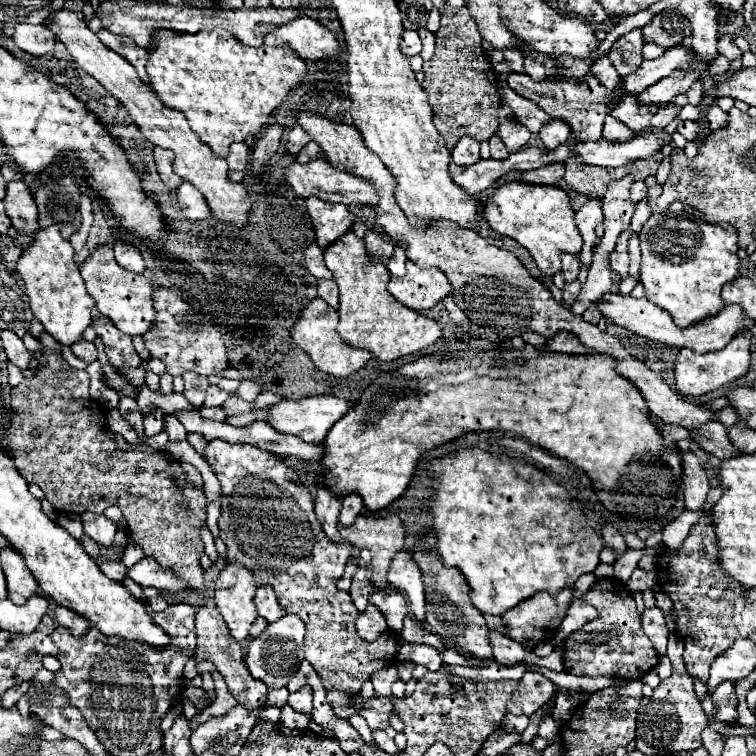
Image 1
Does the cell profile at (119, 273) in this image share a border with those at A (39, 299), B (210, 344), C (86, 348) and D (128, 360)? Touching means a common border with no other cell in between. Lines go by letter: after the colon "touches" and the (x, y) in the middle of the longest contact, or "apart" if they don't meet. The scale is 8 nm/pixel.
A: touches (86, 288)
B: touches (155, 312)
C: apart
D: touches (114, 324)

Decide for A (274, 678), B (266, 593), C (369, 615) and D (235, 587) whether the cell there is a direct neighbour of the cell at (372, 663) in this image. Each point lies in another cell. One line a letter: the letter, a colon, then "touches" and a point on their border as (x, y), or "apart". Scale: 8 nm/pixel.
A: touches (304, 628)
B: touches (274, 594)
C: touches (362, 637)
D: touches (247, 569)

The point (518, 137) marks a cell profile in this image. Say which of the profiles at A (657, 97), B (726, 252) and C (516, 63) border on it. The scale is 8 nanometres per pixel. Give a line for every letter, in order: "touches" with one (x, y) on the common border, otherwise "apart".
A: apart
B: apart
C: apart

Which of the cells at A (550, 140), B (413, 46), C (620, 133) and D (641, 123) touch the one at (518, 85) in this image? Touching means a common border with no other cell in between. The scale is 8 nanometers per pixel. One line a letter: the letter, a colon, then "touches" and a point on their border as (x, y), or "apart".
A: touches (564, 121)
B: apart
C: touches (603, 125)
D: touches (618, 103)

